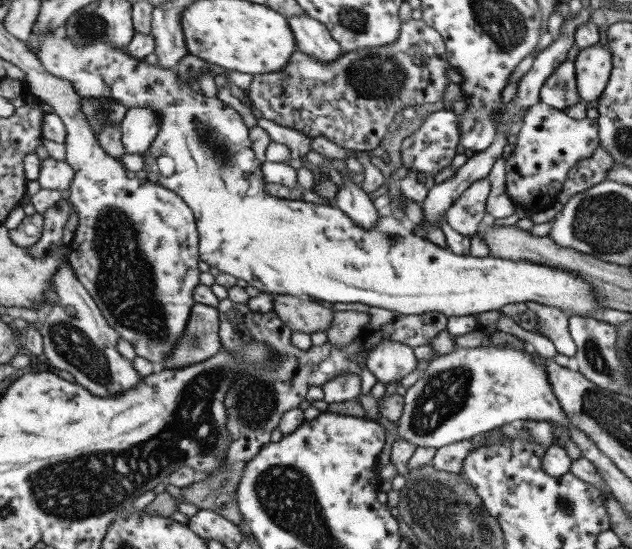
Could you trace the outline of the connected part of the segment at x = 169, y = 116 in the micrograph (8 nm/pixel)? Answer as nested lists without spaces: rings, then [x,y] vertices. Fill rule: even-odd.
[[[56,29],[56,31],[44,33],[44,35],[40,37],[39,48],[34,52],[42,61],[43,66],[47,68],[47,71],[50,71],[53,75],[56,75],[61,79],[66,79],[73,83],[74,88],[81,96],[109,100],[113,99],[113,102],[126,105],[129,110],[131,108],[148,107],[153,108],[160,113],[162,124],[160,132],[158,133],[158,139],[156,139],[150,149],[143,154],[145,157],[144,170],[146,171],[146,178],[153,183],[167,187],[170,191],[175,191],[175,193],[183,197],[183,200],[190,204],[198,223],[198,230],[200,233],[200,256],[202,261],[206,262],[209,266],[216,267],[220,272],[228,273],[235,278],[246,280],[247,284],[257,288],[260,292],[267,292],[268,294],[289,294],[294,296],[303,295],[303,293],[305,293],[315,299],[331,302],[332,304],[363,303],[375,309],[389,309],[391,311],[397,311],[399,314],[403,315],[423,315],[430,311],[438,311],[438,313],[445,314],[449,319],[459,317],[460,315],[483,313],[483,311],[499,311],[501,307],[507,305],[507,303],[521,303],[521,301],[524,303],[534,301],[544,306],[556,307],[562,312],[565,312],[568,317],[583,316],[584,318],[591,318],[590,315],[594,309],[605,308],[600,307],[600,303],[596,301],[596,295],[594,295],[592,285],[590,285],[588,281],[584,281],[582,277],[578,277],[576,273],[572,273],[572,271],[564,271],[564,269],[559,269],[558,267],[537,265],[536,263],[530,263],[530,261],[523,261],[522,259],[519,261],[511,261],[510,259],[499,259],[498,257],[495,258],[489,255],[485,257],[455,255],[455,253],[449,250],[449,248],[439,247],[439,244],[434,244],[431,240],[427,240],[423,236],[416,234],[412,226],[405,223],[405,221],[392,216],[391,213],[387,212],[387,210],[384,210],[381,213],[377,223],[368,230],[361,224],[358,224],[354,219],[351,219],[351,216],[347,215],[346,212],[337,206],[337,204],[320,205],[303,200],[297,201],[294,199],[279,199],[272,197],[266,191],[266,181],[263,175],[264,162],[257,159],[255,150],[252,148],[249,128],[247,128],[247,125],[243,123],[243,117],[239,115],[239,111],[235,111],[235,109],[228,107],[223,103],[223,101],[221,101],[221,99],[216,97],[206,97],[203,95],[203,91],[199,90],[199,87],[192,87],[190,83],[182,81],[179,77],[177,67],[165,69],[158,64],[155,66],[149,65],[149,63],[145,63],[145,60],[137,60],[137,58],[129,56],[129,52],[127,52],[126,49],[115,48],[113,44],[105,44],[105,41],[93,41],[93,44],[79,46],[75,44],[75,41],[68,37],[62,29],[60,31]],[[161,157],[171,157],[175,163],[175,170],[169,177],[165,177],[163,171],[161,171],[161,167],[159,167],[159,159],[161,159]]]

